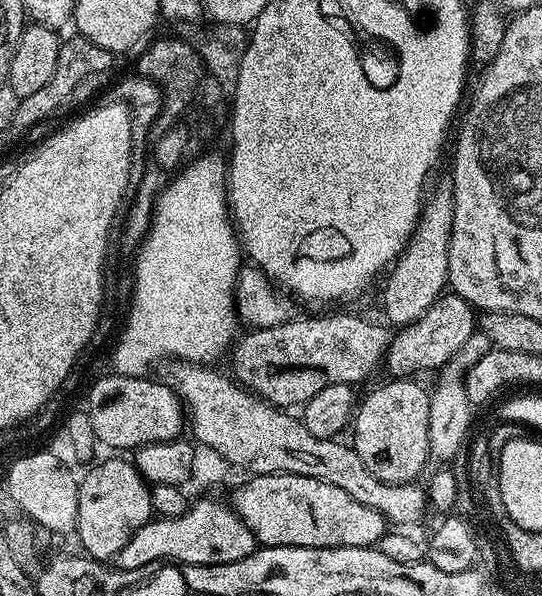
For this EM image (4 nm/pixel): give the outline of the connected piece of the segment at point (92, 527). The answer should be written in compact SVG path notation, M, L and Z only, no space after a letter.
M109 459L95 466L78 484L79 513L77 514L76 538L85 549L84 554L95 561L109 561L116 558L123 546L145 523L152 518L150 486L142 478L130 460Z

